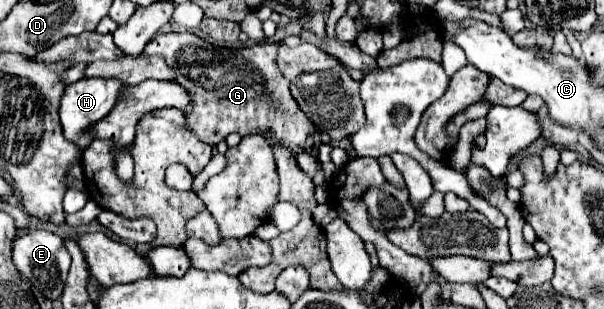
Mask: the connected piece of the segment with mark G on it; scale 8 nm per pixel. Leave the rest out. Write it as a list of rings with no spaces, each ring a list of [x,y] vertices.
[[[166,33],[156,35],[144,49],[144,55],[162,55],[166,63],[176,71],[176,83],[188,89],[194,99],[192,113],[186,115],[188,127],[208,145],[216,145],[230,133],[264,135],[266,129],[290,149],[300,169],[314,177],[318,171],[320,133],[314,123],[302,113],[294,101],[286,77],[276,63],[276,43],[264,43],[242,49],[214,47],[208,41],[192,33]]]

